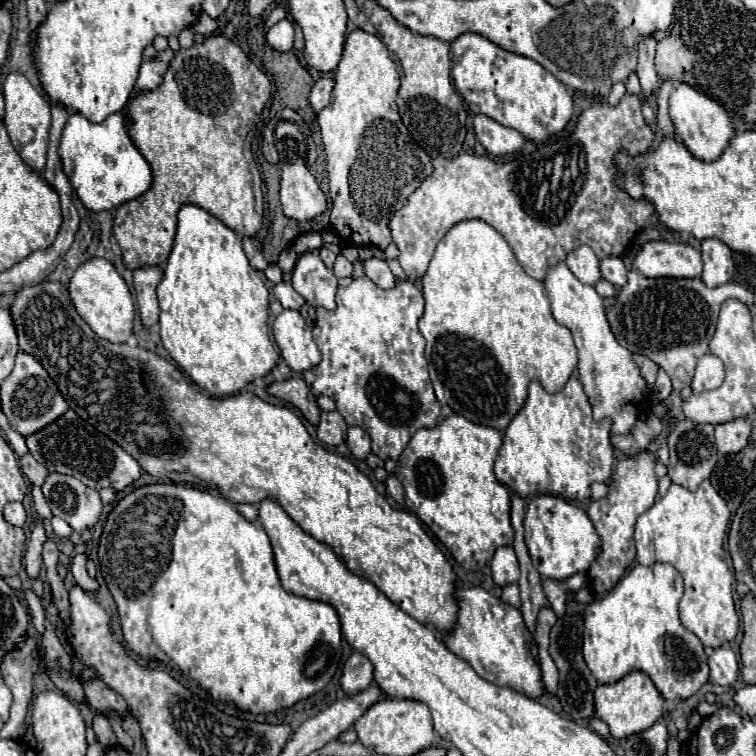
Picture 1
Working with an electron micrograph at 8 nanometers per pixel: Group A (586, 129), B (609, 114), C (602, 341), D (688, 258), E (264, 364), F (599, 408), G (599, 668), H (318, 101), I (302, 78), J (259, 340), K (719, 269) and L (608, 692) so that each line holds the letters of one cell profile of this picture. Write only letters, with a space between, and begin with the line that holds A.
A B
C F
D
E J
G
H
I
K
L

